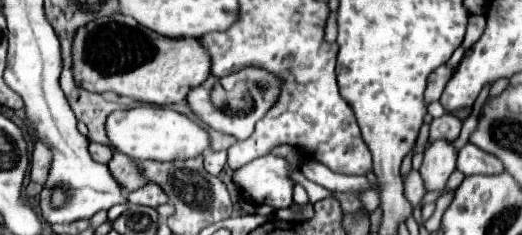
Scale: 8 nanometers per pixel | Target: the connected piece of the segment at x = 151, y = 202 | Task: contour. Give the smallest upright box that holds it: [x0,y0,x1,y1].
[128,182,168,208]

